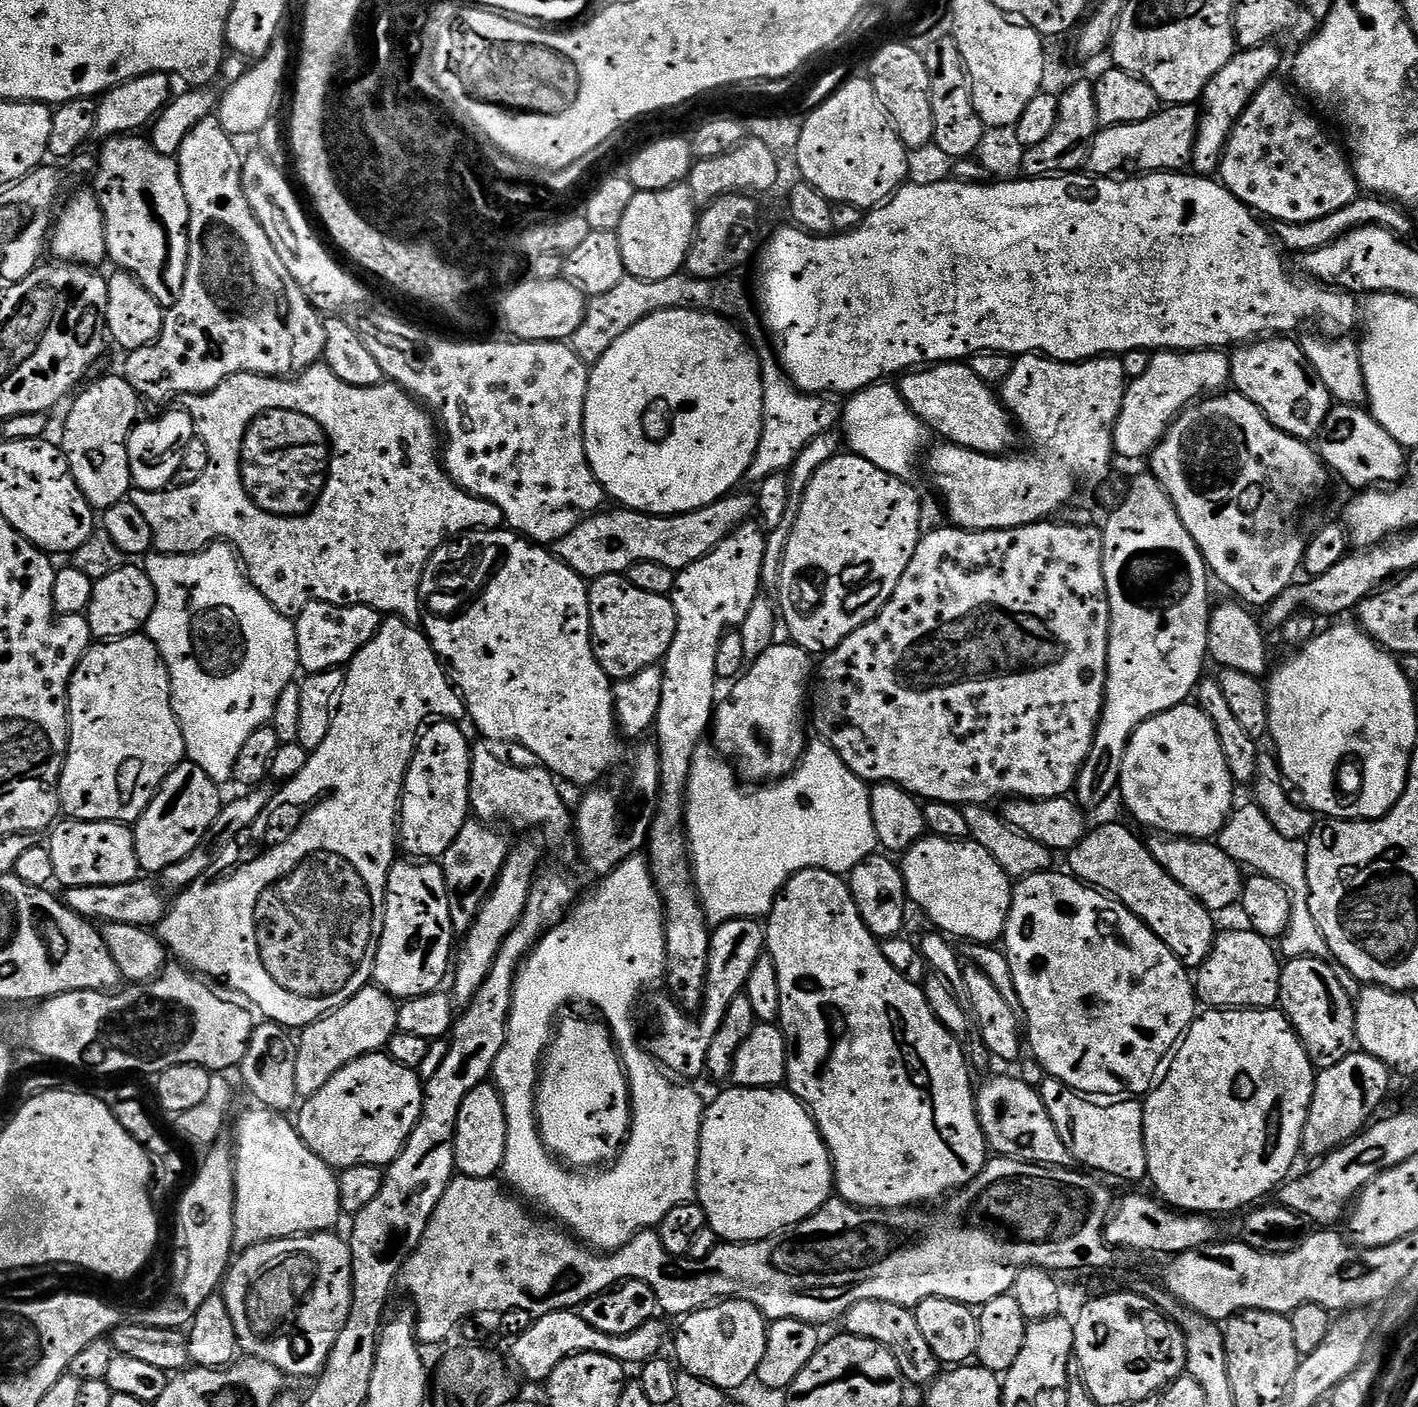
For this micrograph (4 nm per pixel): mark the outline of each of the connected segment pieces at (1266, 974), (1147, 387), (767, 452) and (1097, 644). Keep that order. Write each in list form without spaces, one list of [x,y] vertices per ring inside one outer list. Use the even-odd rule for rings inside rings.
[[[1244,928],[1221,931],[1206,962],[1195,973],[1196,998],[1205,1009],[1259,1010],[1279,1001],[1281,957],[1273,941]]]
[[[1160,350],[1152,356],[1146,374],[1125,387],[1120,416],[1114,426],[1114,452],[1124,460],[1151,457],[1173,420],[1201,398],[1211,397],[1230,384],[1230,360],[1223,351],[1170,352]]]
[[[765,363],[761,367],[760,373],[764,379],[762,382],[762,438],[758,442],[758,450],[750,462],[747,475],[747,479],[749,481],[753,480],[753,482],[787,473],[798,458],[798,454],[802,454],[802,450],[806,450],[806,446],[810,446],[810,442],[814,442],[814,438],[818,438],[818,434],[833,431],[842,420],[842,408],[839,403],[836,405],[832,401],[835,399],[825,398],[820,394],[798,391],[779,363]]]
[[[1056,522],[985,532],[971,532],[955,526],[937,526],[925,531],[884,609],[821,659],[824,661],[818,664],[810,692],[810,720],[820,731],[819,739],[836,751],[855,776],[873,785],[897,784],[924,802],[957,806],[988,806],[999,796],[1049,800],[1068,796],[1075,789],[1104,709],[1110,630],[1110,606],[1102,570],[1104,533],[1099,527],[1052,523]]]

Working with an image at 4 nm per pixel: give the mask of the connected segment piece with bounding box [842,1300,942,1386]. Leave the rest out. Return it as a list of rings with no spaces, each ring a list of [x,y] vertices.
[[[867,1300],[850,1306],[850,1310],[844,1313],[842,1317],[843,1324],[843,1331],[847,1335],[861,1336],[886,1346],[886,1350],[890,1350],[890,1354],[894,1354],[905,1381],[909,1385],[921,1384],[921,1386],[927,1386],[940,1375],[942,1365],[935,1354],[931,1352],[930,1346],[926,1344],[922,1331],[918,1328],[913,1309],[904,1308],[901,1304],[894,1302]]]

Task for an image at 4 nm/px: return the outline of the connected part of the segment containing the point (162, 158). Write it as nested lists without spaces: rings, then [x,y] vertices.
[[[140,134],[109,136],[103,141],[100,164],[95,169],[96,188],[94,195],[104,215],[104,237],[106,238],[107,259],[116,263],[117,269],[131,274],[142,282],[150,294],[165,310],[172,308],[182,294],[188,265],[188,207],[180,181],[180,168],[173,157],[158,154],[151,139],[144,140]]]

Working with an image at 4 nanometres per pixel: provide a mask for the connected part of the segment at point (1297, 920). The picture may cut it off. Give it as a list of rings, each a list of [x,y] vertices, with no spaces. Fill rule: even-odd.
[[[1248,802],[1248,805],[1233,811],[1216,842],[1237,864],[1250,866],[1251,871],[1274,879],[1289,892],[1292,906],[1291,922],[1280,942],[1283,957],[1288,960],[1298,957],[1328,960],[1331,957],[1328,943],[1318,930],[1313,914],[1310,913],[1309,879],[1306,878],[1307,843],[1303,840],[1283,838],[1254,802]]]

